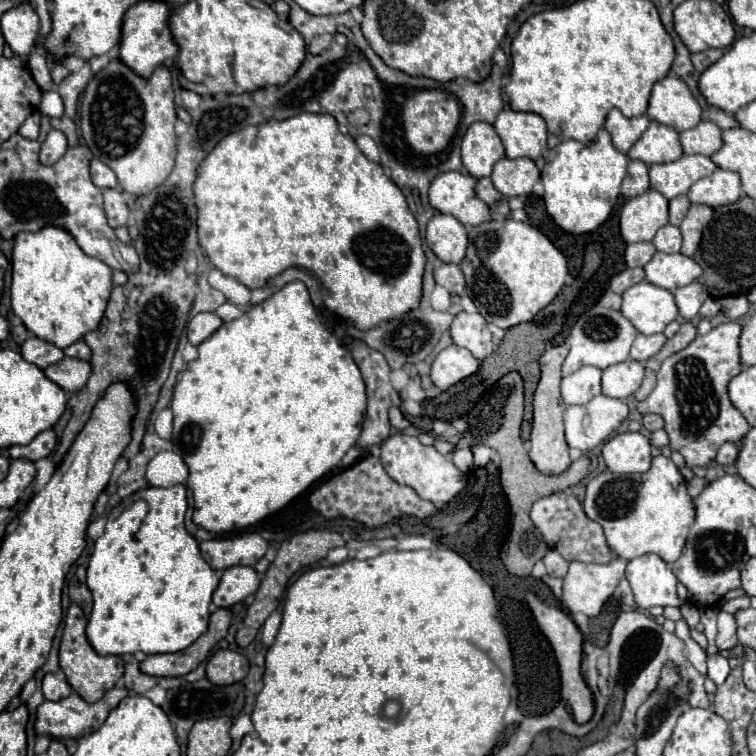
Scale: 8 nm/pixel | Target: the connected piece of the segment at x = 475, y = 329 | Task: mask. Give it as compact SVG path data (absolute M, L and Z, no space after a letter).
M478 312L456 314L454 322L452 322L452 328L450 328L450 334L452 334L454 344L468 348L478 360L484 360L488 354L494 352L488 322Z

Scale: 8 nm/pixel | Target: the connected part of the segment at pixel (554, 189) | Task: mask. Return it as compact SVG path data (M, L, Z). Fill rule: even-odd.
M602 128L594 142L578 150L578 142L566 140L560 148L550 150L546 164L542 168L544 202L548 214L554 222L570 234L594 232L610 216L616 198L620 194L620 184L626 176L628 158L612 146L610 134Z

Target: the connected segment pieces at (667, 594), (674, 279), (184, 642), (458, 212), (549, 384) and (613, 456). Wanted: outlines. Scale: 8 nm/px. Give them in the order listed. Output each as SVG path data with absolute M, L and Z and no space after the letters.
M644 554L628 562L626 578L634 592L638 608L652 606L682 606L676 594L676 576L670 566L656 554Z
M656 252L654 258L644 266L644 270L648 282L666 290L686 286L702 274L702 268L690 256L666 252Z
M182 484L170 488L148 486L122 500L108 516L106 530L95 541L88 564L88 588L92 592L94 606L86 636L100 656L180 652L206 632L210 618L208 608L219 577L200 556L198 542L184 528L186 506L186 488Z
M442 172L430 184L430 204L442 212L452 214L464 226L478 226L492 220L490 208L474 196L474 184L478 180L464 172Z
M566 344L560 346L550 346L542 356L540 356L540 366L542 366L542 378L538 382L536 394L534 394L534 420L532 420L532 448L530 448L530 460L542 474L562 474L572 460L568 460L568 444L564 438L564 424L562 424L562 414L564 414L564 404L560 396L560 368L562 362L568 354Z
M622 432L602 448L606 466L618 474L642 474L650 468L650 442L640 432Z

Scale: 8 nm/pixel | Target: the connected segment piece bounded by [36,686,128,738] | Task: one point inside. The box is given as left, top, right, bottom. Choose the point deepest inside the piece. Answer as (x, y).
(72, 717)

